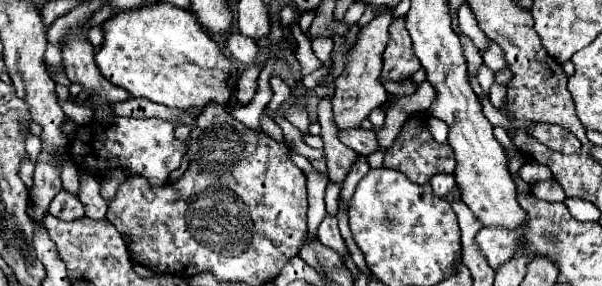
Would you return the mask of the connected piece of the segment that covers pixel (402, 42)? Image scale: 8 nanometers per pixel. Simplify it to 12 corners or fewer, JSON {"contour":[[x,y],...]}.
{"contour":[[405,18],[389,28],[381,80],[401,82],[421,68]]}

